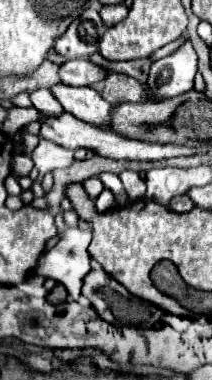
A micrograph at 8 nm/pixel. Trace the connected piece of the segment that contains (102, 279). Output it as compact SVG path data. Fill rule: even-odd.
M91 269L89 275L85 275L83 295L91 301L91 305L95 305L95 311L99 313L99 317L113 323L113 325L137 325L137 327L159 327L161 325L163 311L159 307L131 295L121 283L117 283L103 269Z

